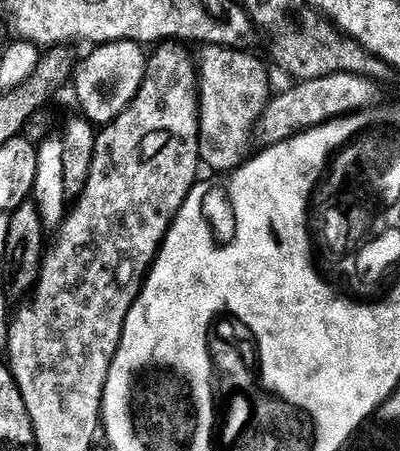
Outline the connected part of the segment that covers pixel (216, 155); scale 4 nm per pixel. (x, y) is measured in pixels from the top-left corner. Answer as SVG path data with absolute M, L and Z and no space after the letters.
M209 46L202 49L202 65L199 64L200 75L200 148L201 164L212 170L227 175L239 169L245 161L255 156L261 149L266 149L276 145L278 142L289 139L290 136L298 134L292 124L284 127L281 133L272 134L272 129L268 124L273 123L274 117L271 112L274 97L272 99L272 89L276 95L281 95L291 89L294 81L286 70L277 67L270 68L260 57L255 57L254 52L249 50L238 50L221 48L219 46Z

